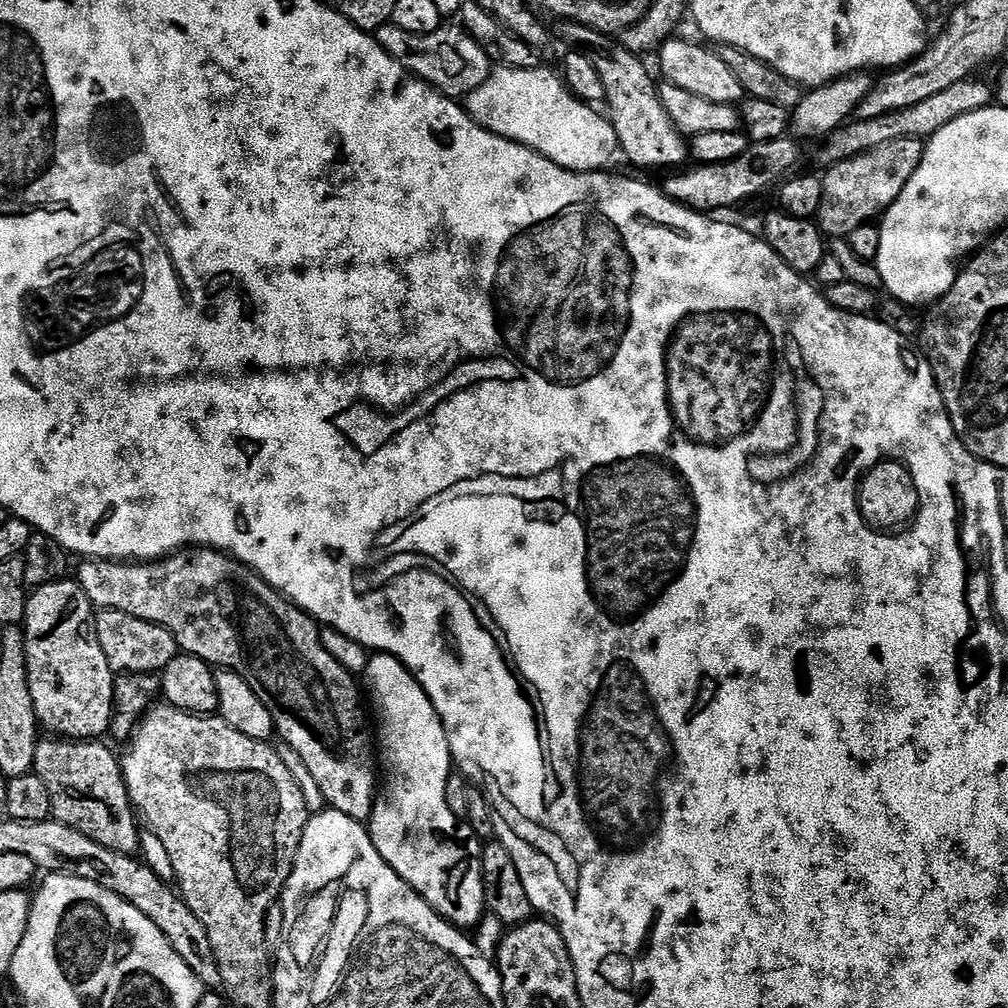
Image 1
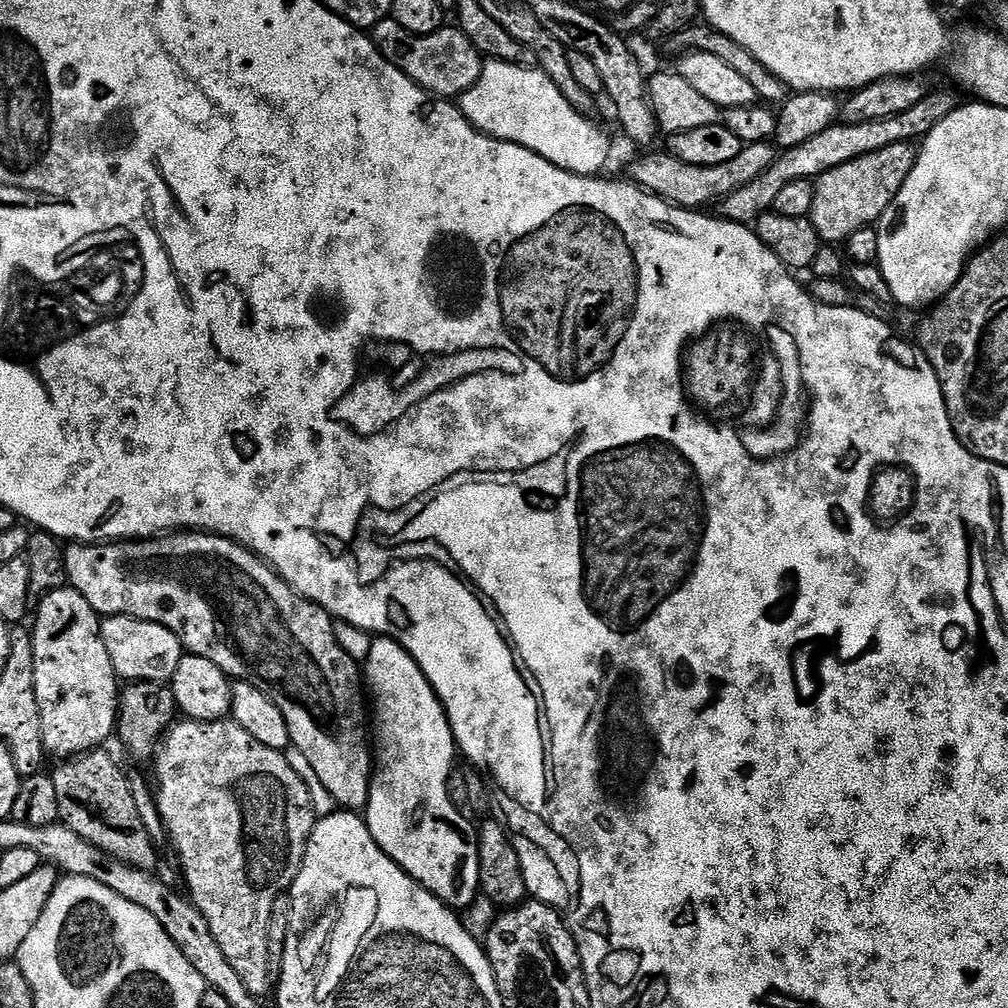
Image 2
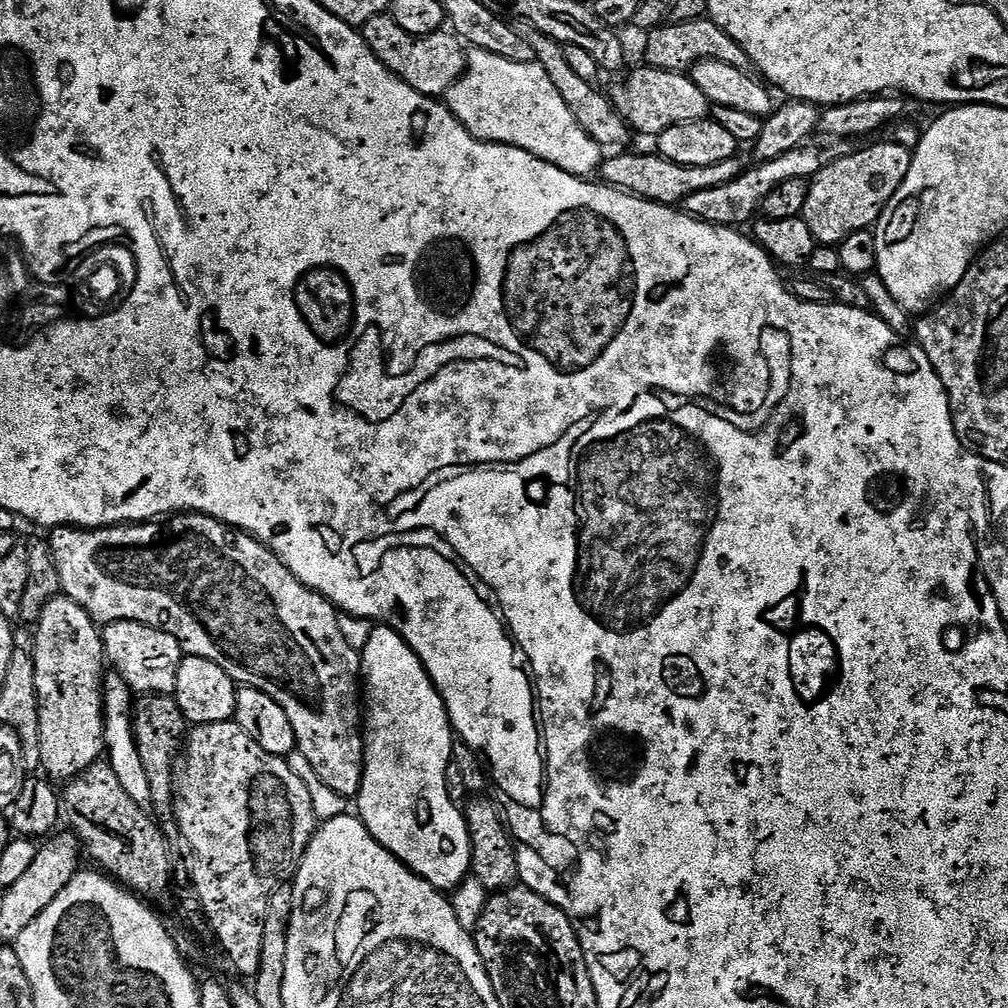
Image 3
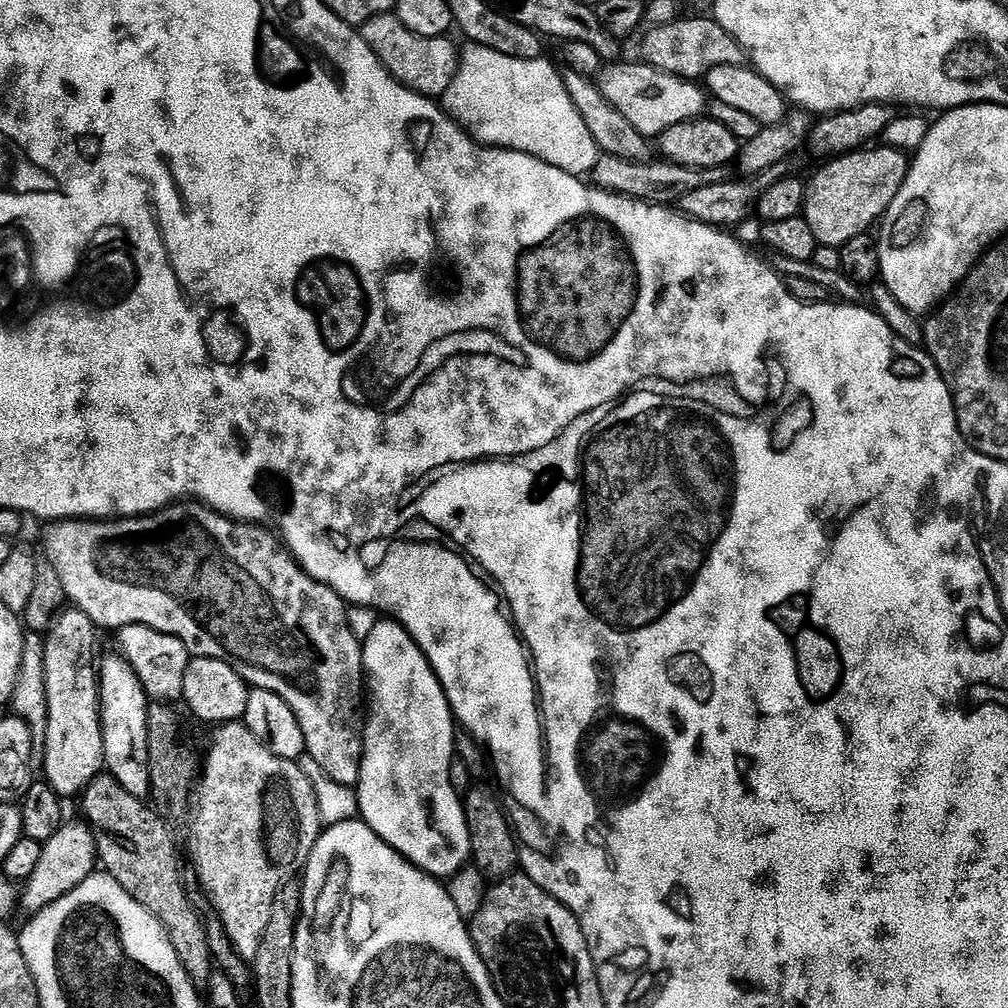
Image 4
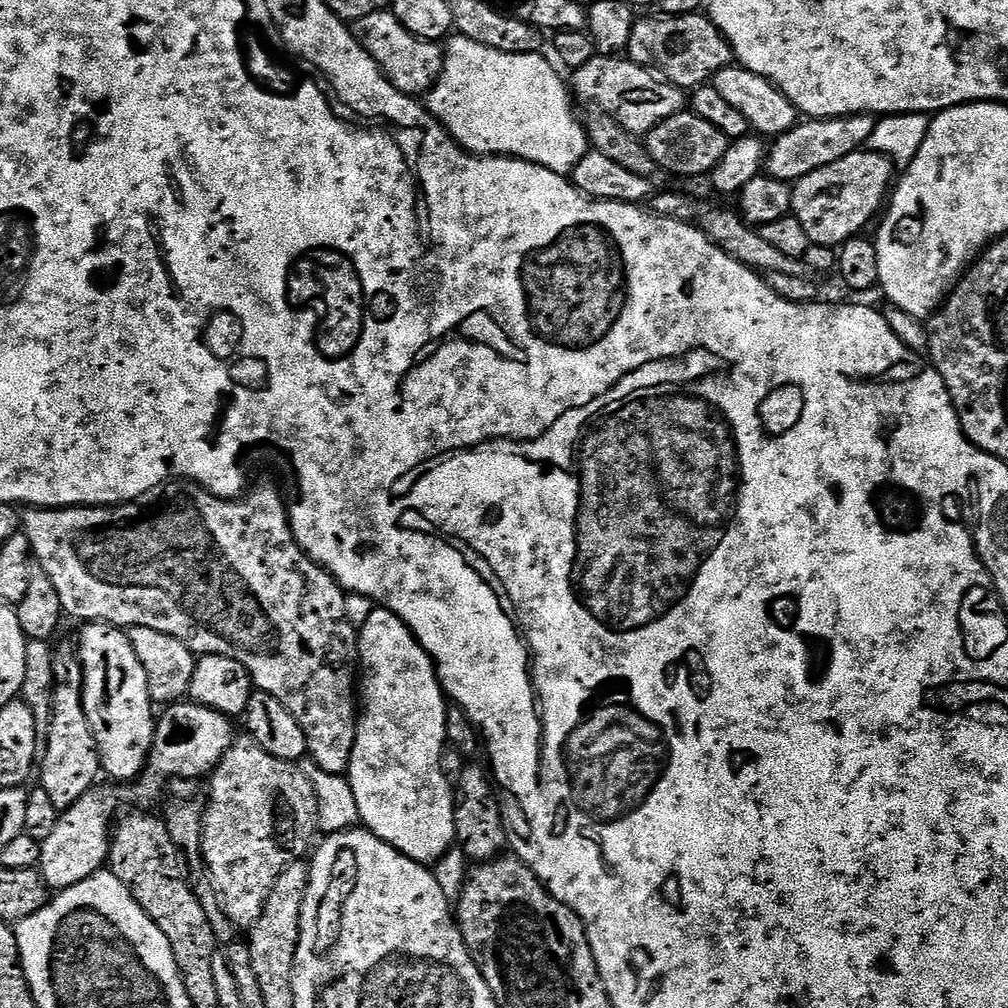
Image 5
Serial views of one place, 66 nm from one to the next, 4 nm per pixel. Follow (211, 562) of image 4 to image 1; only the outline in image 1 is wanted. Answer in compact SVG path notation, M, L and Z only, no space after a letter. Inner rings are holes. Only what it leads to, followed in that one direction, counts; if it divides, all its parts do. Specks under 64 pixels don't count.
M185 548L173 552L172 555L166 556L162 560L151 562L89 559L81 564L84 565L80 568L78 582L82 586L86 598L90 598L92 605L100 610L122 611L134 618L154 622L158 626L170 630L176 636L176 647L181 653L197 656L210 665L239 674L248 683L250 690L254 690L254 694L258 694L258 698L262 698L262 706L266 706L266 710L270 710L270 718L274 718L274 726L276 727L275 735L281 736L284 739L283 743L292 748L294 754L298 754L298 758L302 758L302 762L306 762L306 770L310 770L314 782L318 782L318 790L324 795L327 807L361 822L367 821L371 817L372 808L376 804L378 795L378 764L374 759L374 736L370 731L370 716L366 711L366 700L362 695L362 688L357 677L348 672L346 666L342 666L342 662L338 662L338 658L334 658L334 654L330 654L330 650L326 650L326 646L322 646L321 625L313 620L308 613L301 610L298 605L291 604L282 593L275 592L253 568L248 568L241 560L235 560L227 552L218 552L215 548Z

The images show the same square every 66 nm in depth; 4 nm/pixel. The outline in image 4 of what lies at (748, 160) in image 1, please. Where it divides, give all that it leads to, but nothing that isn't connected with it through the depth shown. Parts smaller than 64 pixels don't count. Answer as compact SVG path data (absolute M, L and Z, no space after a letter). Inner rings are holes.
M602 154L592 167L590 180L592 179L591 183L603 192L615 192L617 196L629 196L631 200L644 200L647 204L672 206L686 194L723 180L725 176L724 168L687 168L667 162L635 164L626 162L626 158L614 158Z

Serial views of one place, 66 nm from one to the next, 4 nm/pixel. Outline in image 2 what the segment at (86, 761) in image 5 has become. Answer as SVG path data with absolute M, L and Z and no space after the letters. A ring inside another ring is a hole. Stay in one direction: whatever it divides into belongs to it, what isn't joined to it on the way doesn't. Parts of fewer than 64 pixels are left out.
M70 586L54 590L39 597L34 608L34 619L30 624L34 646L34 694L38 698L38 714L44 751L49 757L57 756L63 762L83 752L99 749L108 739L113 739L118 715L118 677L111 665L103 640L100 637L101 617Z

